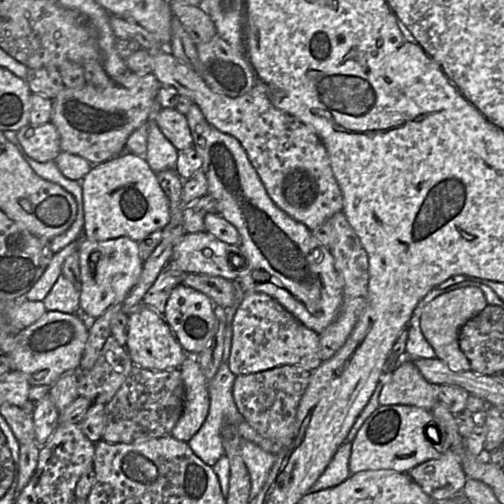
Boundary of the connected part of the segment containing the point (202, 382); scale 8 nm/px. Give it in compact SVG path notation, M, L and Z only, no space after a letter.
M186 355L178 368L184 384L184 403L182 414L171 431L171 436L186 443L201 428L210 407L207 380L195 356Z

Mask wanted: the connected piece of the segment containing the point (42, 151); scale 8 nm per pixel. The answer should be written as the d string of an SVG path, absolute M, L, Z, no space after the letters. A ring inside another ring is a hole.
M51 122L29 123L16 131L16 139L25 154L39 163L54 161L61 152L60 136Z

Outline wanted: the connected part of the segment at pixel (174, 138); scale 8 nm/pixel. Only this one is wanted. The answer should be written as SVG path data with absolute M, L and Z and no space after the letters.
M163 109L155 122L178 151L189 150L194 147L187 117L176 109Z

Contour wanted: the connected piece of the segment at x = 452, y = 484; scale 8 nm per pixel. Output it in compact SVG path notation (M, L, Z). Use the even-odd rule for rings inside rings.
M451 449L438 459L419 464L407 474L435 502L460 496L467 481L461 457Z

